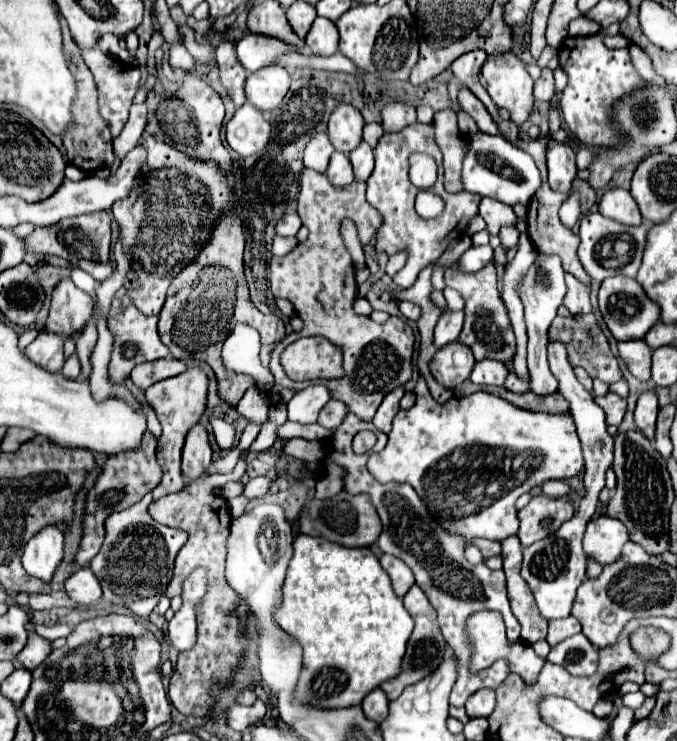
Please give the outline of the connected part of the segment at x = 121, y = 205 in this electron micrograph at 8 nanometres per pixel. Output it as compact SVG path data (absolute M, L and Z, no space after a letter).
M145 134L141 146L147 150L147 160L139 170L133 188L145 188L133 204L133 190L127 198L111 206L119 224L123 254L131 260L131 270L139 280L139 290L131 290L131 302L147 316L157 316L163 308L167 288L175 274L187 266L197 252L207 244L209 232L221 212L229 206L229 184L221 170L211 160L189 158L175 148L169 148L155 136Z

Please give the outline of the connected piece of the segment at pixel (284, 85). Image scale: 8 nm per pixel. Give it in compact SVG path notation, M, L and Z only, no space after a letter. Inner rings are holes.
M267 66L247 76L247 100L261 112L275 110L289 92L289 74L281 66Z

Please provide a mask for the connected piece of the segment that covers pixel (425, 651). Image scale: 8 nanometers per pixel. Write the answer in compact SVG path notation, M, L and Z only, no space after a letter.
M411 586L411 590L403 596L403 604L407 608L407 612L413 616L415 620L415 630L409 638L409 644L407 644L407 654L403 658L403 672L397 676L397 678L391 678L387 682L381 684L381 690L387 694L389 700L395 700L405 686L413 684L413 682L419 682L421 678L425 678L425 674L433 672L439 664L441 664L441 658L445 656L445 648L447 648L447 642L441 634L441 628L437 624L437 614L433 610L433 606L429 604L427 596L417 588L417 586Z

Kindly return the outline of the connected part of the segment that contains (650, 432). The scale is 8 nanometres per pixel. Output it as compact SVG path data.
M653 390L643 392L637 400L637 408L635 408L635 424L637 428L649 438L653 440L655 436L655 420L657 420L657 412L659 412L659 404L657 404L657 396Z

